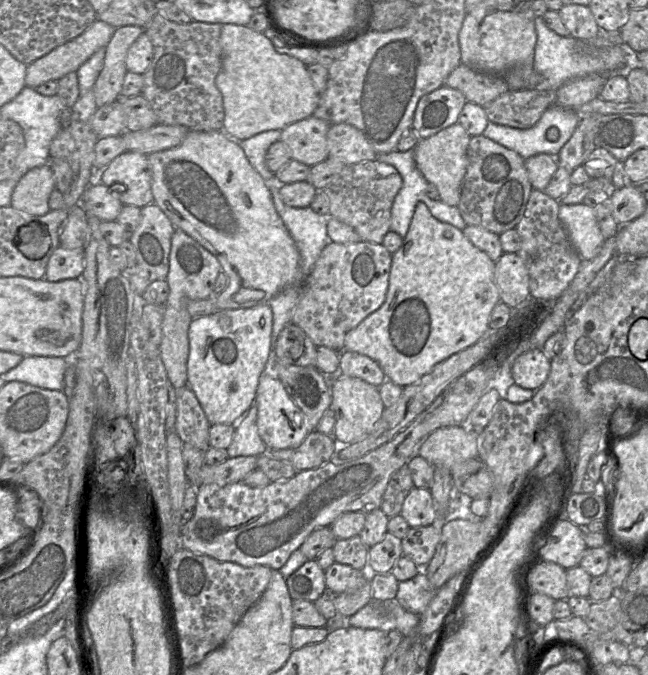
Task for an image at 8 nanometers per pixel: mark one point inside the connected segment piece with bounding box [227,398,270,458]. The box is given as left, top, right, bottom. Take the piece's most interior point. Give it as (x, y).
(246, 441)

